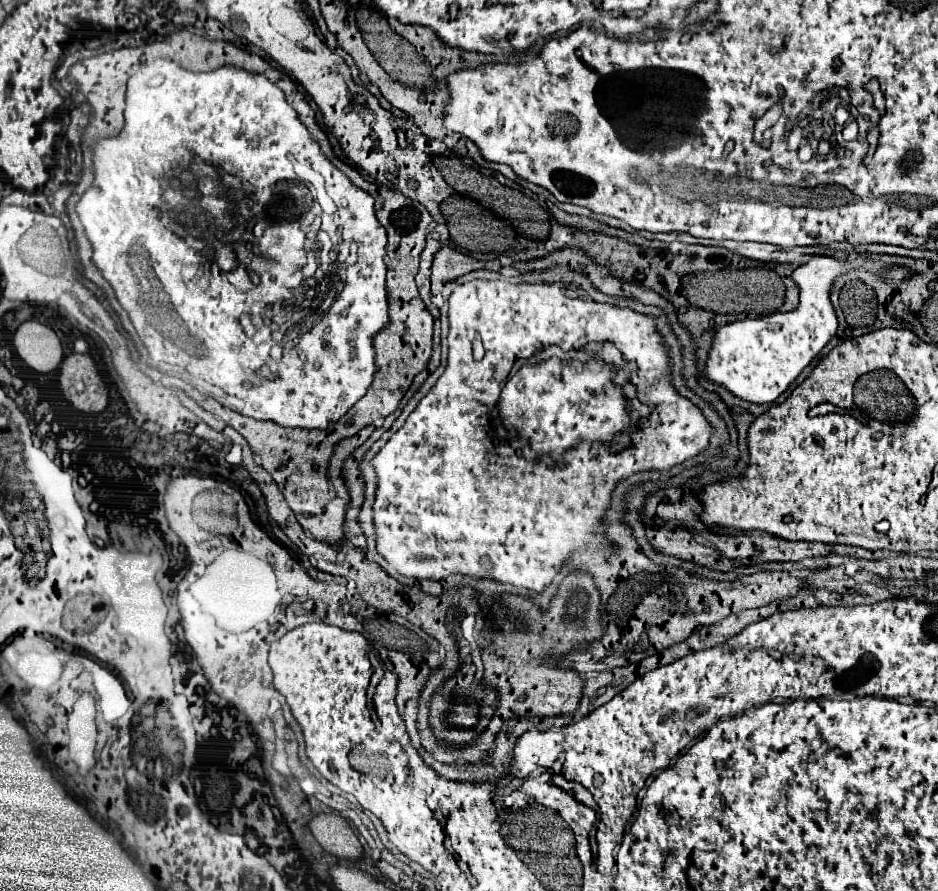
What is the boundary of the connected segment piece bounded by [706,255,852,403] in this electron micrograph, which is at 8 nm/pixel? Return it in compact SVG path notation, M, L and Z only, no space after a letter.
M814 255L808 263L794 269L792 279L798 281L800 289L798 307L790 313L772 313L720 327L708 355L706 377L750 403L776 401L836 335L838 319L830 301L830 291L836 279L850 269L852 265L848 261L828 255Z

